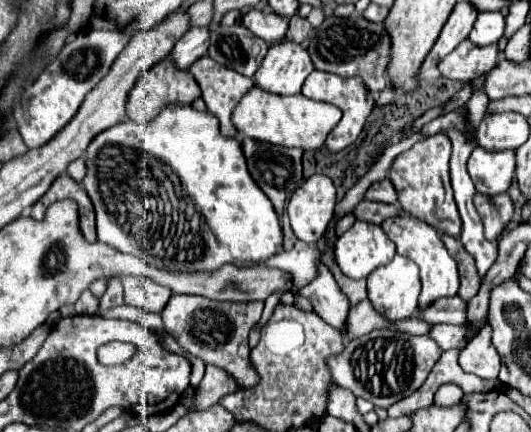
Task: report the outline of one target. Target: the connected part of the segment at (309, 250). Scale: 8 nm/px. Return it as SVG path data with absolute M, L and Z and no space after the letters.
M297 241L291 251L281 251L277 257L271 257L269 261L261 261L265 267L279 267L293 275L295 287L291 293L298 295L301 285L307 285L311 279L315 279L315 263L319 259L317 247L307 245L303 241Z

